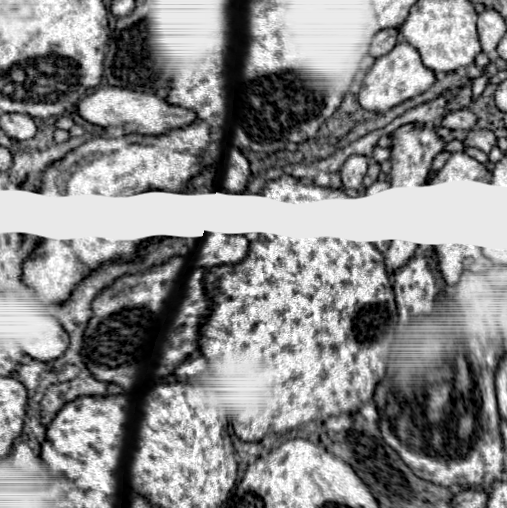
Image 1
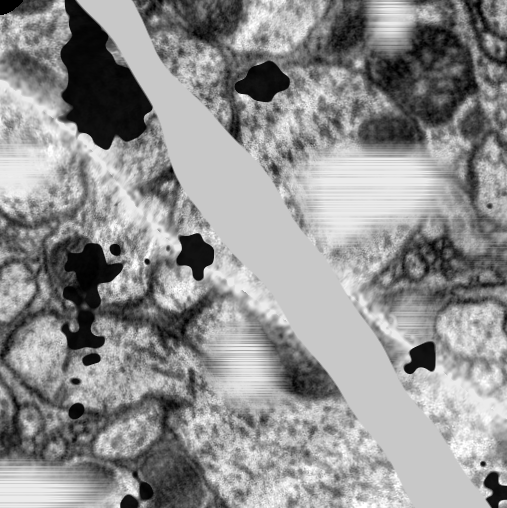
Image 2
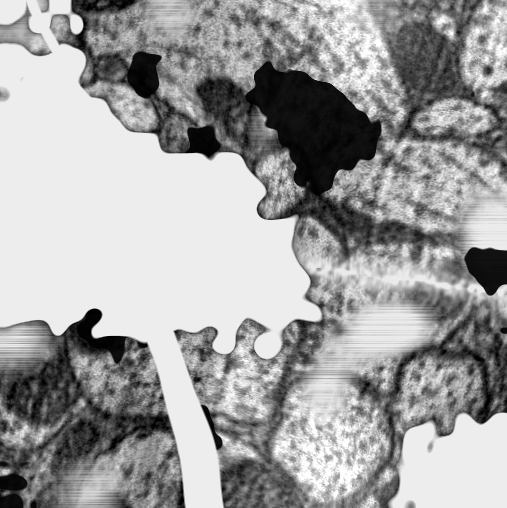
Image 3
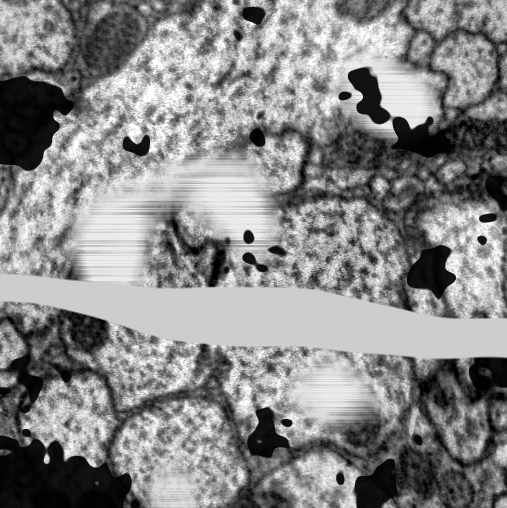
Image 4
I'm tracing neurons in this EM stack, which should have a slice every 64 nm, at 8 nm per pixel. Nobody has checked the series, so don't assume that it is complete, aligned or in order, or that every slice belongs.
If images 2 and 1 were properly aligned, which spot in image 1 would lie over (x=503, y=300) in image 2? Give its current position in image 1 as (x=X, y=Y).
(x=433, y=90)

